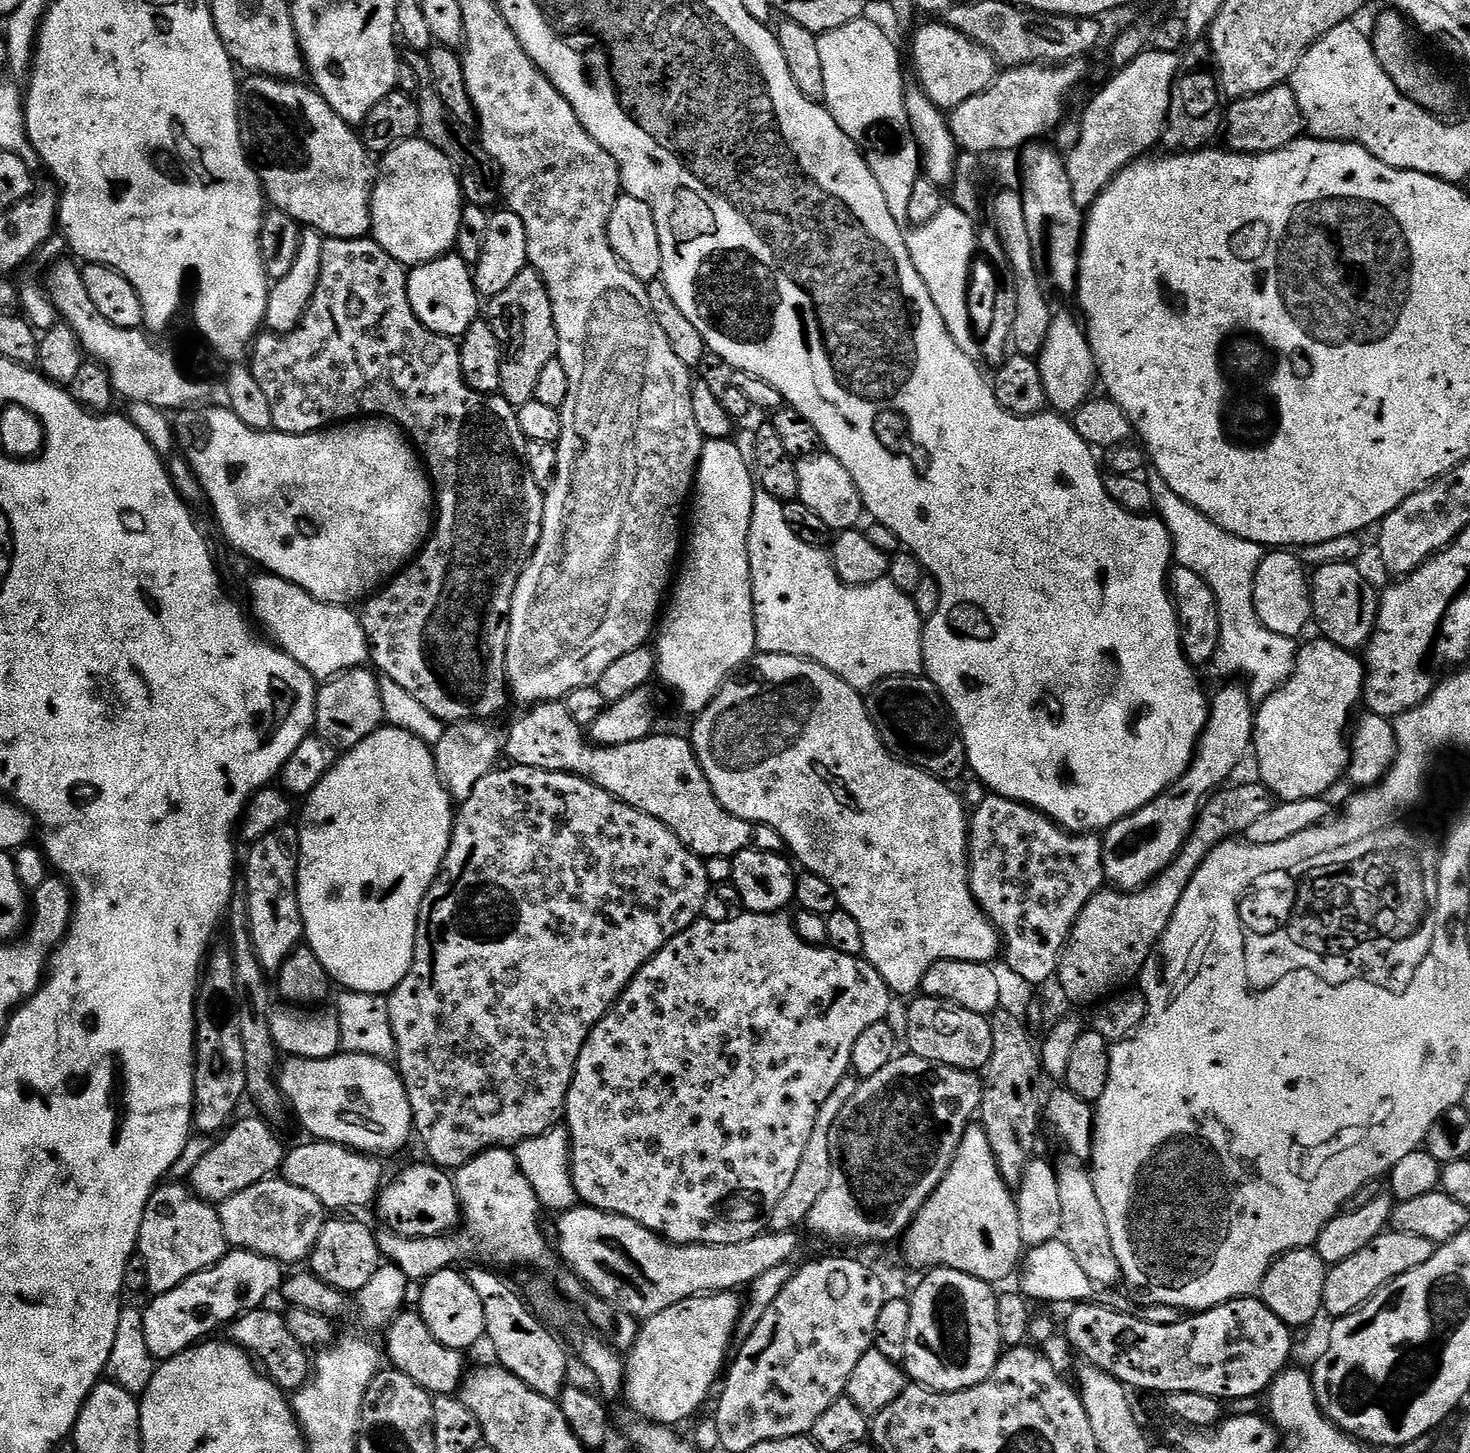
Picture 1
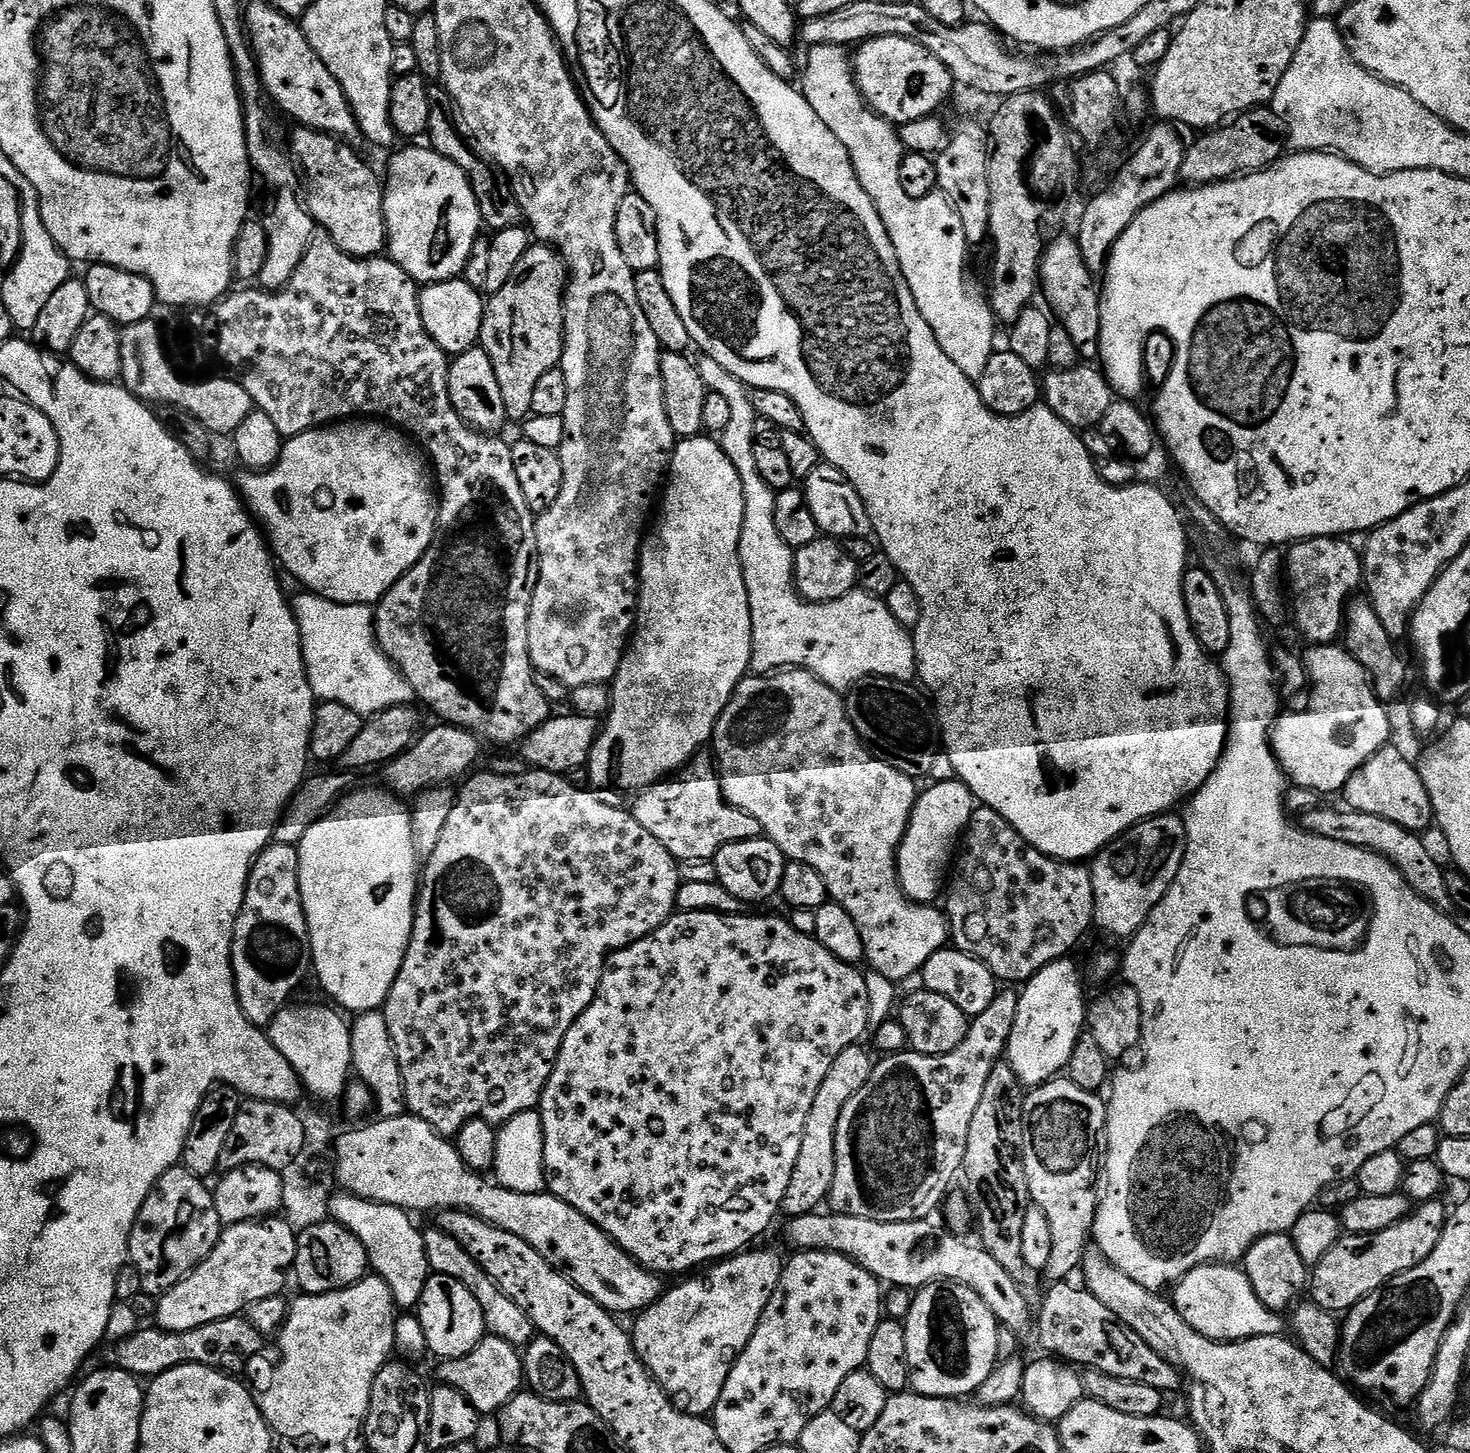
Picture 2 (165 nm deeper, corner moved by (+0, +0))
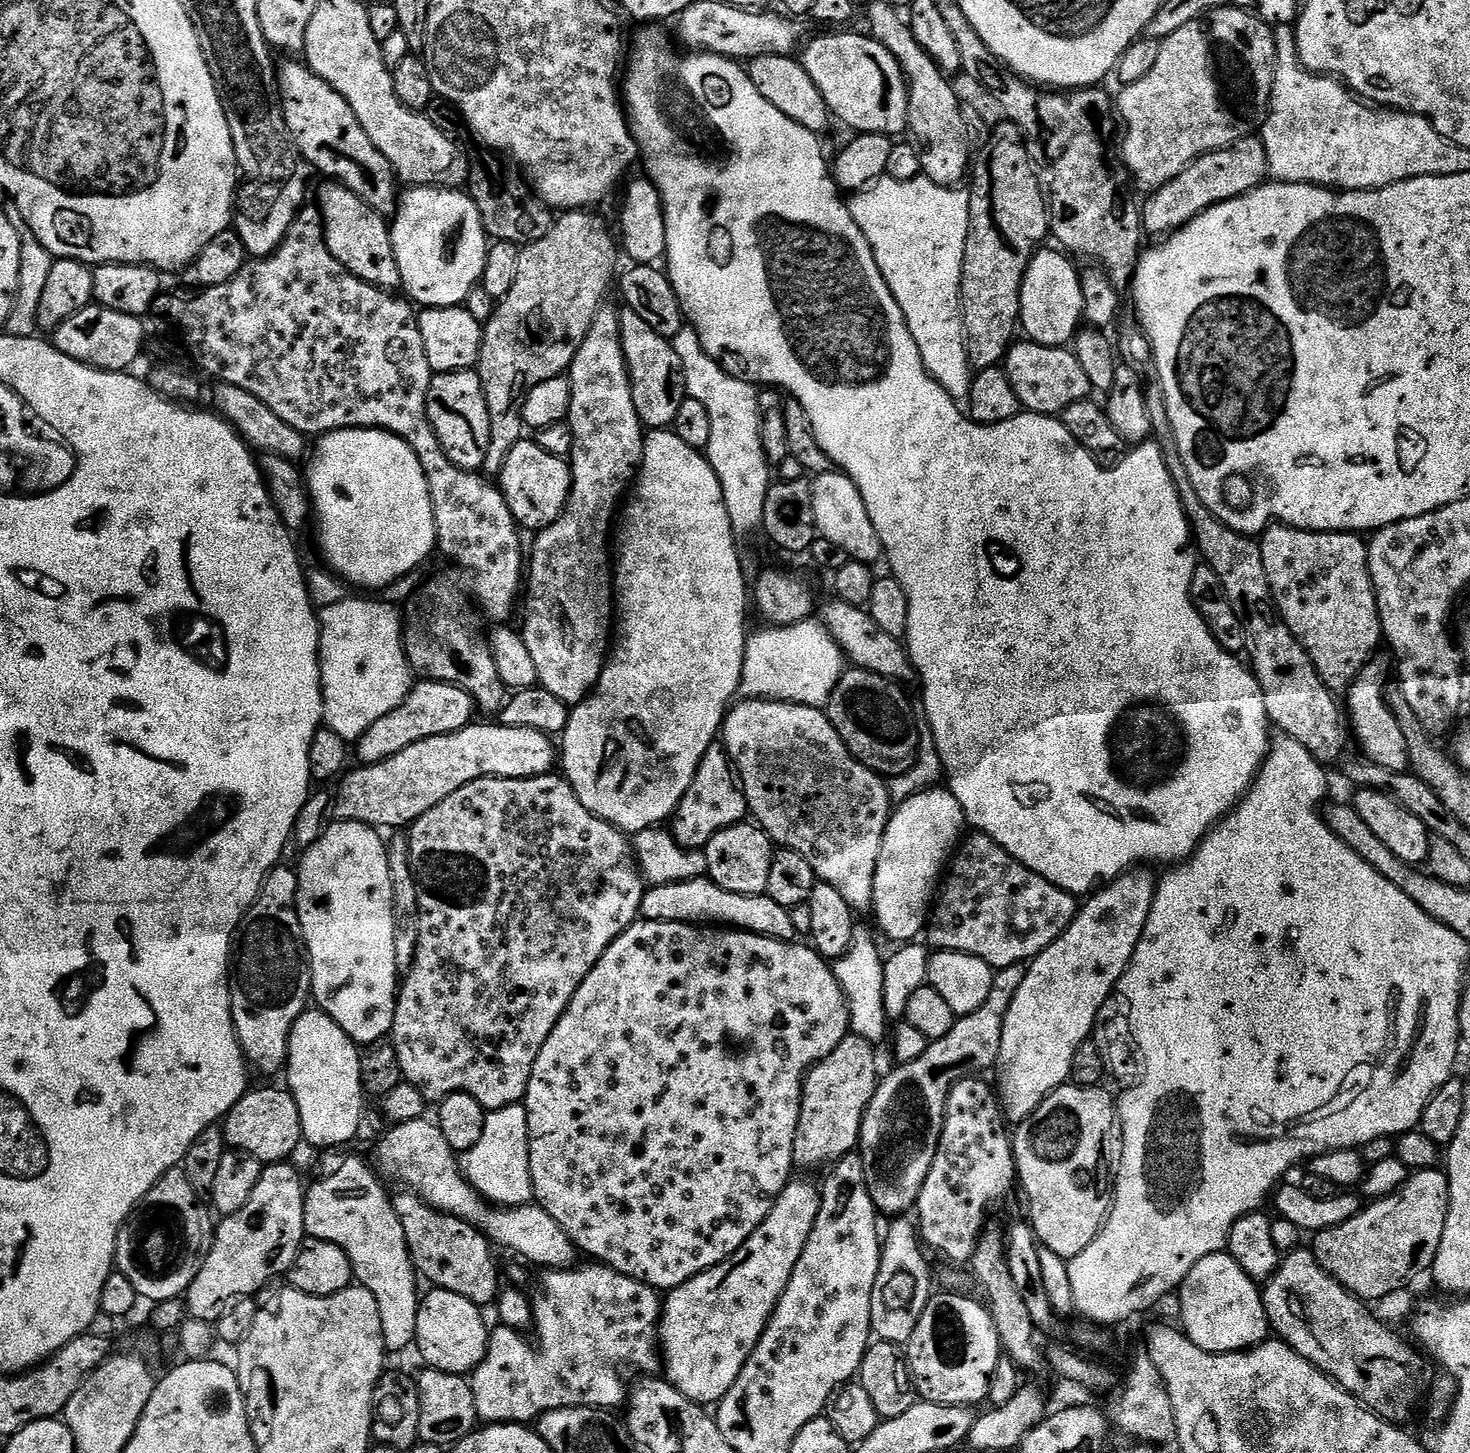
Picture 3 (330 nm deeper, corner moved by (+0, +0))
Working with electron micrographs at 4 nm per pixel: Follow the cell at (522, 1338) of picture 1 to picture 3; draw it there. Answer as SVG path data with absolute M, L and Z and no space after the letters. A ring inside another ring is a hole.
M400 1190L400 1193L395 1193L392 1196L392 1205L394 1206L394 1214L398 1214L398 1222L402 1222L402 1234L406 1234L406 1246L408 1247L408 1253L412 1259L412 1264L416 1268L417 1273L421 1277L424 1276L429 1280L429 1285L432 1288L441 1288L442 1290L450 1290L451 1292L460 1292L470 1302L479 1304L481 1306L495 1305L496 1297L500 1295L502 1291L502 1283L500 1284L500 1276L502 1280L502 1272L496 1269L496 1260L492 1257L492 1251L494 1251L493 1245L490 1243L487 1236L484 1233L479 1232L473 1224L467 1224L462 1218L454 1218L453 1216L447 1216L445 1212L440 1212L436 1208L431 1208L421 1196L417 1196L415 1192L411 1190Z

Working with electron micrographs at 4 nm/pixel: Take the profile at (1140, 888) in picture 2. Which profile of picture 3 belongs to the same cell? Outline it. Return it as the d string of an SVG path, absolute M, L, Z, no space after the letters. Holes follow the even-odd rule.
M1137 866L1091 893L1068 929L1027 965L1026 978L1022 978L1022 986L1018 986L1014 1002L1010 1002L1010 1010L1004 1012L1002 1046L994 1065L1000 1109L1004 1111L1005 1121L1021 1124L1027 1116L1034 1114L1034 1110L1038 1110L1038 1106L1042 1106L1045 1096L1069 1083L1074 1050L1091 1037L1098 1010L1102 1002L1117 991L1130 958L1134 958L1138 938L1142 938L1146 918L1150 918L1158 876L1148 870L1147 867Z

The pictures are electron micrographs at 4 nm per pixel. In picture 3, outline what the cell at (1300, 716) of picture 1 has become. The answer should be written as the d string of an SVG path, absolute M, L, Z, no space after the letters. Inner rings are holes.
M1377 655L1375 658L1365 664L1364 669L1358 674L1358 678L1352 683L1351 688L1346 693L1348 699L1348 708L1346 704L1346 716L1350 721L1350 732L1360 743L1363 759L1374 762L1378 766L1386 766L1386 770L1394 770L1395 772L1403 772L1408 768L1408 747L1406 746L1406 738L1402 738L1402 729L1398 726L1398 718L1394 718L1394 714L1388 709L1388 703L1384 701L1384 690L1389 683L1388 664L1390 668L1390 660L1387 655Z

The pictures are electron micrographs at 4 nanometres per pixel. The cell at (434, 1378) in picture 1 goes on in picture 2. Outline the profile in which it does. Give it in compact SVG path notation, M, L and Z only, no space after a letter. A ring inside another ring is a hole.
M485 1335L484 1339L462 1358L441 1359L439 1383L463 1392L465 1398L480 1414L499 1413L525 1387L524 1361L521 1353L510 1342L497 1336Z

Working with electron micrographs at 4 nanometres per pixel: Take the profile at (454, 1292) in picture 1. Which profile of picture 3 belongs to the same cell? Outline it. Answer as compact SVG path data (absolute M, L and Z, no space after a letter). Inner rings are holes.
M432 1288L421 1299L415 1347L424 1355L424 1364L454 1375L471 1373L488 1353L489 1325L484 1325L481 1305L470 1302L460 1292Z

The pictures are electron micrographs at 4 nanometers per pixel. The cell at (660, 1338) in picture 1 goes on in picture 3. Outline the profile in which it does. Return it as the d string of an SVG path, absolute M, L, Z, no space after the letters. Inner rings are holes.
M799 1178L789 1180L782 1194L778 1194L770 1214L766 1214L762 1226L758 1226L758 1230L746 1238L744 1245L733 1256L690 1278L682 1286L671 1289L663 1297L658 1341L662 1353L662 1372L668 1383L673 1384L687 1400L701 1406L717 1405L730 1386L738 1382L742 1366L746 1366L754 1346L758 1346L768 1320L790 1282L790 1274L794 1274L794 1266L798 1266L798 1258L802 1258L802 1250L806 1250L806 1242L810 1238L810 1230L814 1230L819 1209L820 1188L817 1185Z

